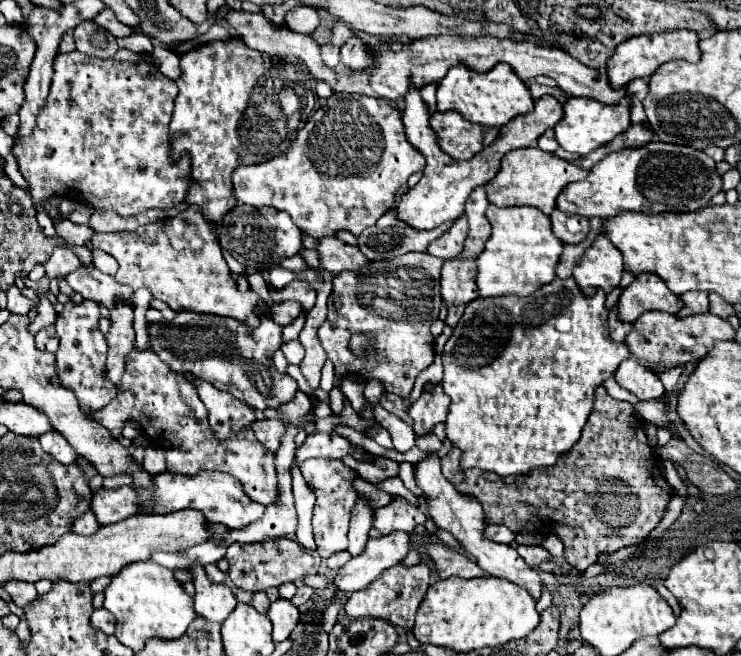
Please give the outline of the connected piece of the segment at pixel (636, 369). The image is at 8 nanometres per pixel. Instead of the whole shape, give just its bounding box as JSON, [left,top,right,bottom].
[614,358,664,400]

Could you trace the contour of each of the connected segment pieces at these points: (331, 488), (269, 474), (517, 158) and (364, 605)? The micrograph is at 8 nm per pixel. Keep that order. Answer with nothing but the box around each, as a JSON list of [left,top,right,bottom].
[[302,458,356,558],[92,346,278,506],[486,148,588,214],[344,562,432,628]]

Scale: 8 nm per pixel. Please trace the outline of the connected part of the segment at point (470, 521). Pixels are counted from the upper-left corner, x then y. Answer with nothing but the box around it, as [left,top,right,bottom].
[416,454,542,600]

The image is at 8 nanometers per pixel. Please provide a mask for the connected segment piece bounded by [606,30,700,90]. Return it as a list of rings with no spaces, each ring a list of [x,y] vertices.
[[[674,30],[666,34],[650,34],[650,36],[634,36],[622,42],[612,58],[608,60],[608,80],[614,90],[622,88],[634,78],[648,78],[656,72],[658,66],[662,66],[668,60],[686,60],[686,62],[698,62],[700,50],[698,50],[698,34],[692,30]]]

